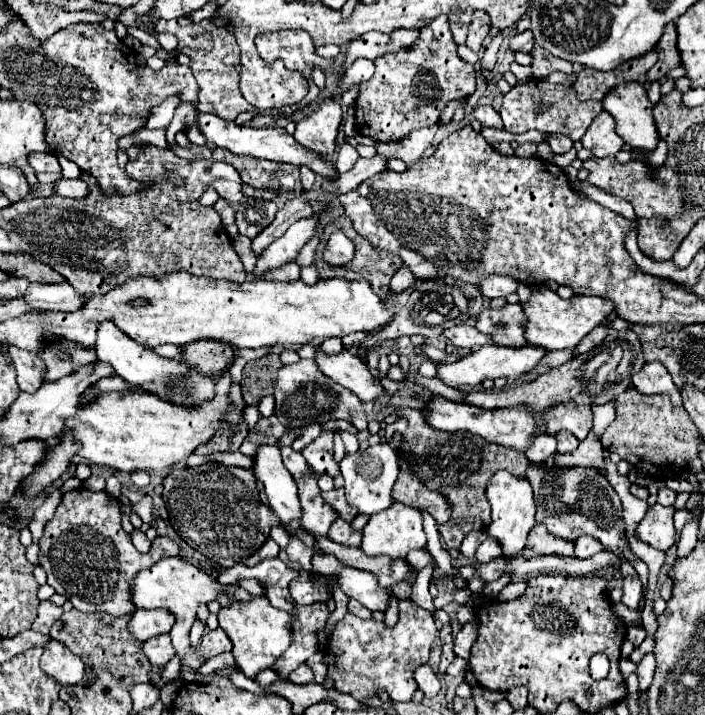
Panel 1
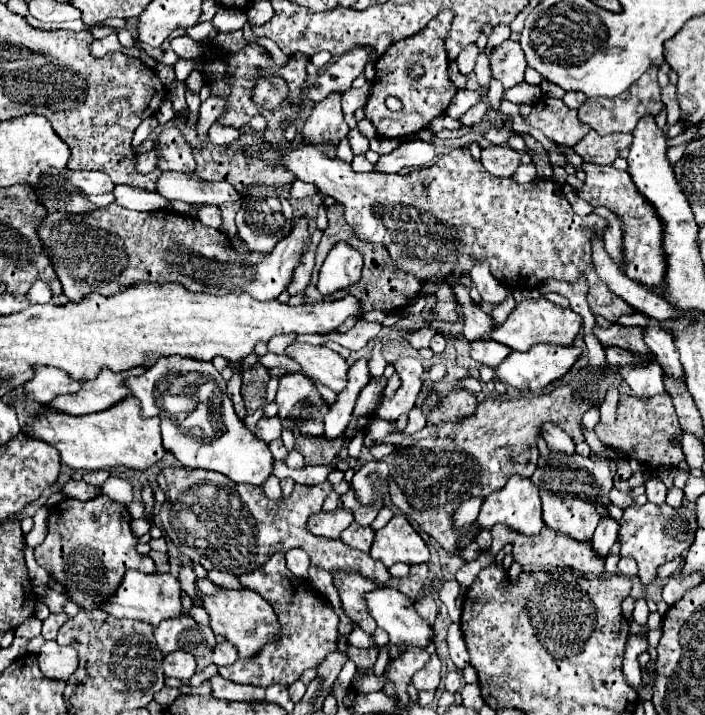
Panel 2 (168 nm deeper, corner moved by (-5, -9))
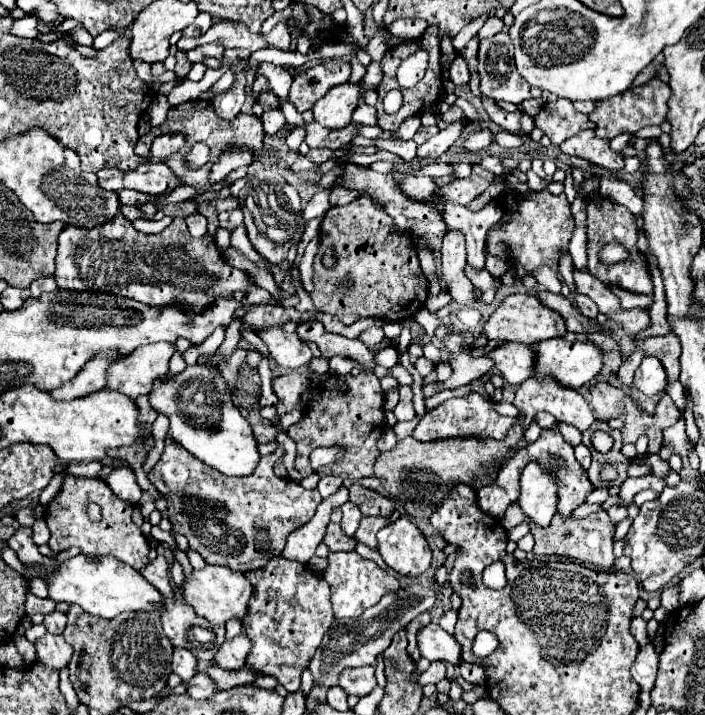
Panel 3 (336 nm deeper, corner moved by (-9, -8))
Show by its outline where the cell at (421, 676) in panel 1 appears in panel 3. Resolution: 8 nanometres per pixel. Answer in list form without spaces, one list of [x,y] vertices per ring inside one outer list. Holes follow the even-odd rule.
[[[434,661],[434,663],[430,663],[428,671],[424,671],[424,673],[418,677],[418,683],[420,683],[422,687],[428,685],[428,683],[438,683],[438,681],[444,679],[444,675],[446,675],[444,663],[442,663],[442,661]]]

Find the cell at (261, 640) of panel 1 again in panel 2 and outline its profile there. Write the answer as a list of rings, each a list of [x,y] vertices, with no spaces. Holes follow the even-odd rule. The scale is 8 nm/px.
[[[220,588],[216,596],[200,594],[200,606],[208,612],[210,628],[214,630],[214,634],[222,634],[226,640],[230,640],[238,648],[240,658],[252,658],[262,646],[266,646],[268,642],[276,642],[280,638],[280,624],[272,606],[266,600],[262,600],[262,596],[254,590]]]

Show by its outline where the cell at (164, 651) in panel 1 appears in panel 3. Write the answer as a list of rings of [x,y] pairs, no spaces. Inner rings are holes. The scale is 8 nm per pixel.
[[[174,649],[172,671],[182,677],[182,681],[190,681],[196,675],[196,657],[188,649]]]

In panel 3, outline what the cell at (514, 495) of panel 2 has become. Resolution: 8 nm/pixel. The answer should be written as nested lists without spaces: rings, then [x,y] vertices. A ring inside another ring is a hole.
[[[528,463],[520,475],[522,493],[518,497],[520,509],[540,527],[550,525],[550,519],[556,513],[556,491],[554,479],[538,467],[538,463]]]

